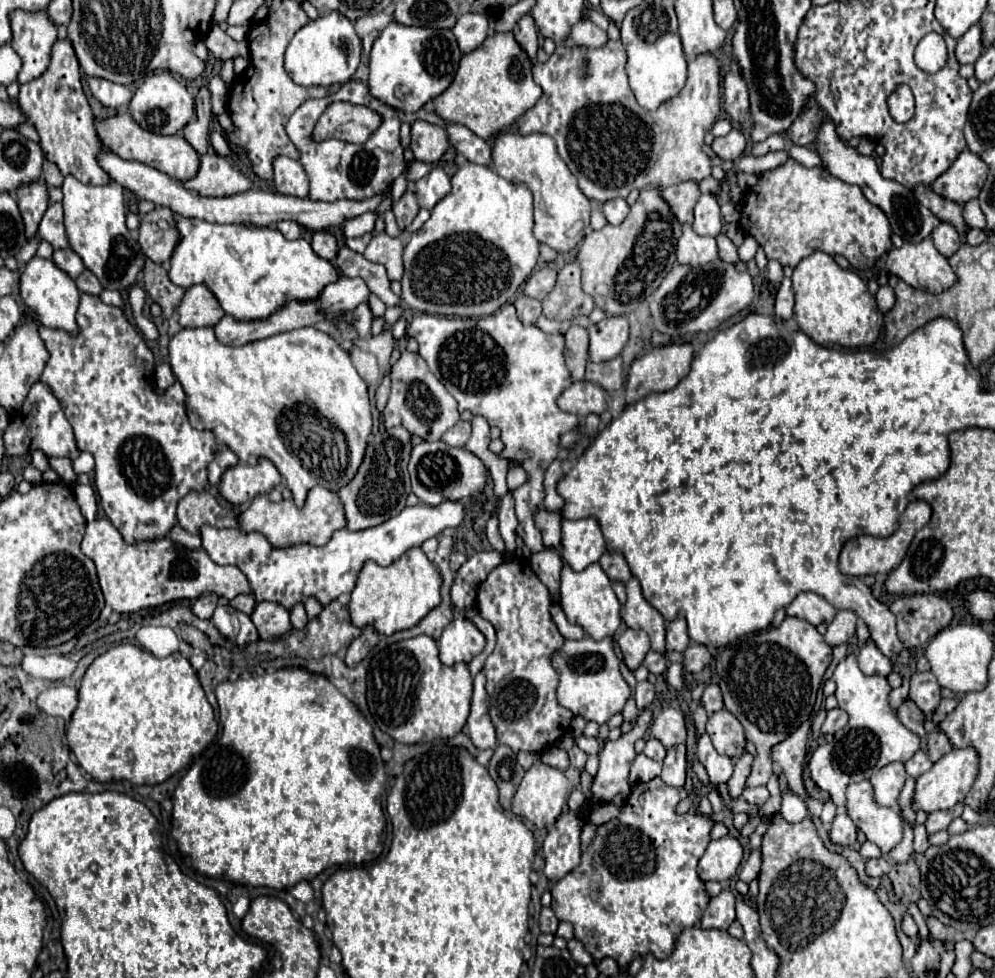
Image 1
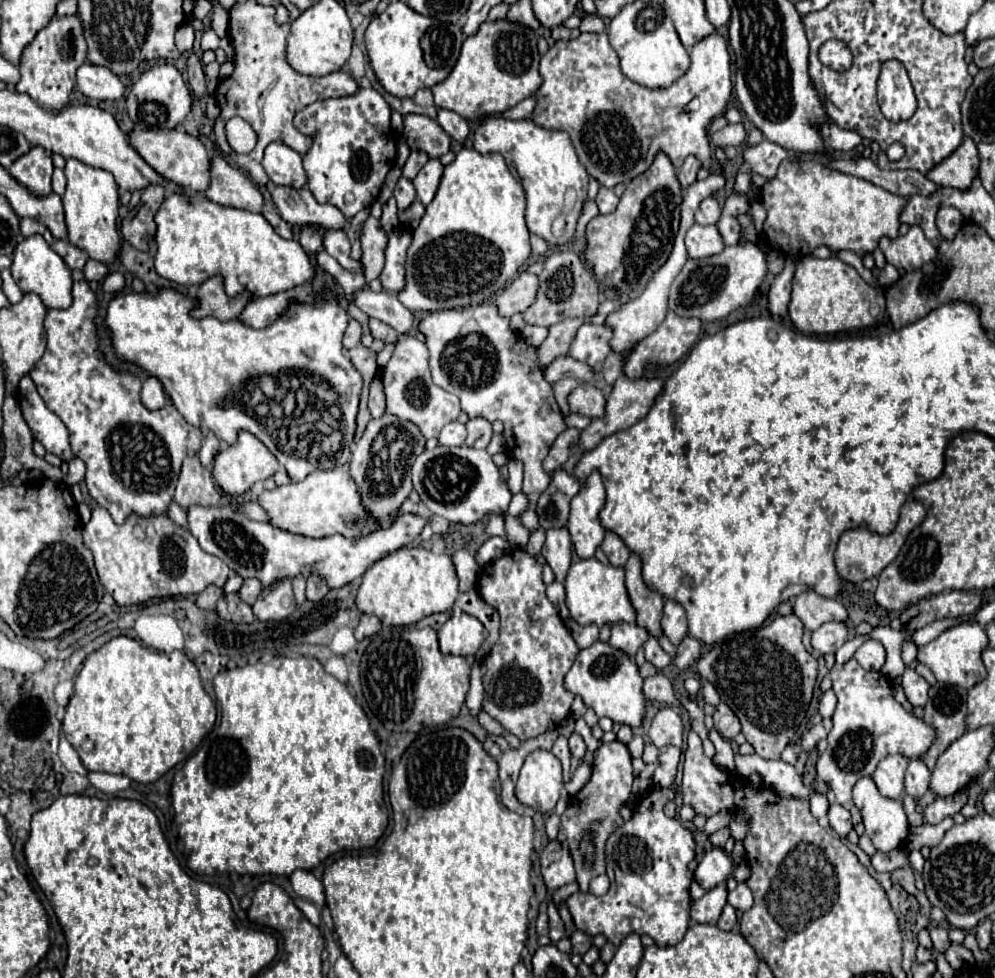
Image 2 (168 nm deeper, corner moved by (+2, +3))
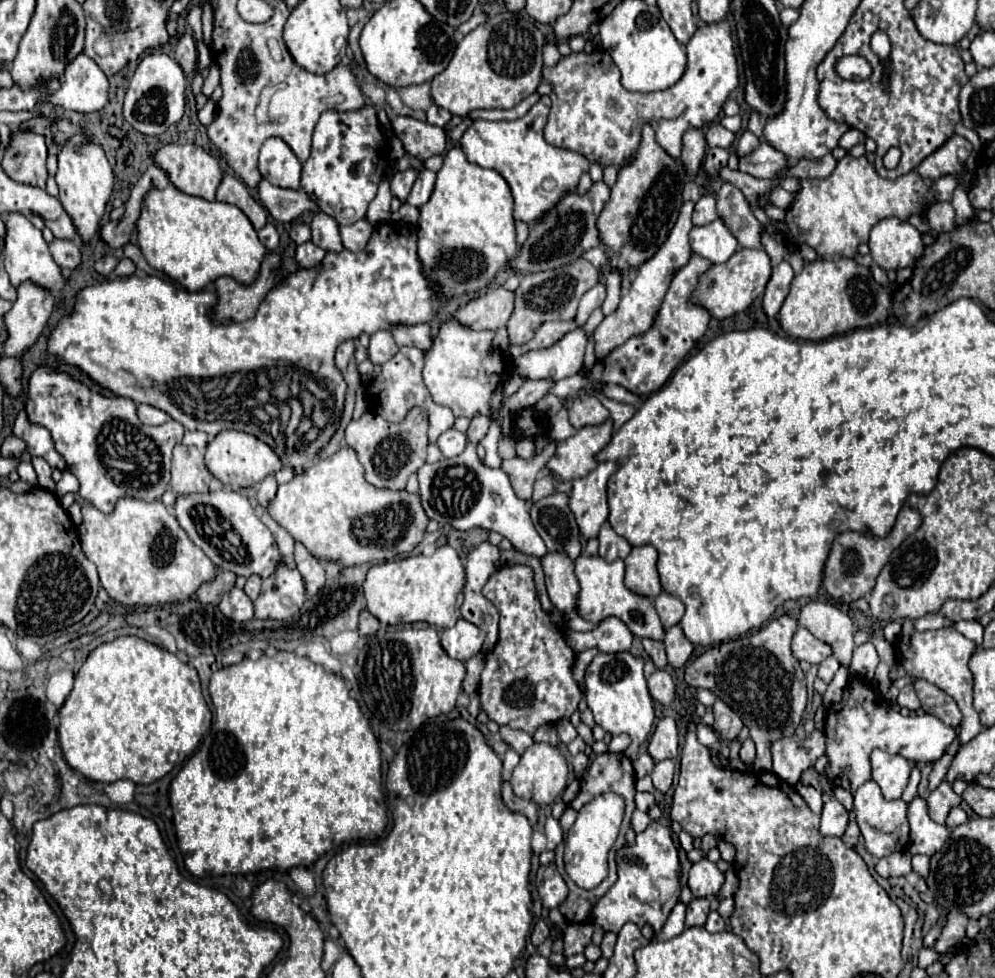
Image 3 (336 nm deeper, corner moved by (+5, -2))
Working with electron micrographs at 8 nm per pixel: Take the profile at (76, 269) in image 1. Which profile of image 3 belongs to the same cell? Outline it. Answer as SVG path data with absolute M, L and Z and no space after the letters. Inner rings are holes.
M54 239L50 243L50 253L54 257L54 261L60 267L68 267L68 269L76 269L80 265L80 249L74 241L64 241L64 239Z

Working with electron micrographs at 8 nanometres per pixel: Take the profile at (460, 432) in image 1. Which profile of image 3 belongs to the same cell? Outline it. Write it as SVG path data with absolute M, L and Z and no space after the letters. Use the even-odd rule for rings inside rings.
M452 427L452 429L448 429L446 433L442 433L438 437L438 447L440 447L440 451L442 451L444 457L460 455L464 451L464 447L466 447L466 435L460 433L460 431L456 431Z

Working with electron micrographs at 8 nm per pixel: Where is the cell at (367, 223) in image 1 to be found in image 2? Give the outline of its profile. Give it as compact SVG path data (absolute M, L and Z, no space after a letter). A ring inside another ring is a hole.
M275 186L271 196L281 218L289 224L311 224L321 228L343 228L347 224L347 218L335 206L319 204L309 188L295 190L291 186Z

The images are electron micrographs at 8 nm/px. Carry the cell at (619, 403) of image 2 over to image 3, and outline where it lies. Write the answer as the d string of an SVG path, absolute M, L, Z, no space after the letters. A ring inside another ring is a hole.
M612 419L604 421L602 425L582 427L576 435L560 441L556 447L554 457L548 461L546 469L558 475L562 481L572 481L576 477L584 477L594 467L598 467L594 455L610 441L612 433Z

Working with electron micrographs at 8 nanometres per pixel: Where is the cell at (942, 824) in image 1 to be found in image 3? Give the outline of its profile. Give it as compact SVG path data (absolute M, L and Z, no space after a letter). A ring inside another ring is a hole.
M942 781L930 795L928 795L928 813L932 817L932 821L936 823L944 823L950 809L958 807L962 803L962 797L956 795L950 787L950 783Z

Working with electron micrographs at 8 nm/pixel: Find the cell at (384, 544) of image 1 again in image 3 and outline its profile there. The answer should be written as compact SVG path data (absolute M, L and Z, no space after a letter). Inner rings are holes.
M220 489L206 495L186 495L176 499L176 519L188 537L212 559L212 563L222 571L232 571L234 575L250 577L258 575L268 579L278 563L280 551L270 529L256 517L250 501L234 491Z

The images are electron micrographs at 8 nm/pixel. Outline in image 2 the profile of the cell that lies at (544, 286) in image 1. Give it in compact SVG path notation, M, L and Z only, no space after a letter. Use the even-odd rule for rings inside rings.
M521 272L495 300L493 304L497 306L499 314L509 318L517 312L525 312L537 294L537 276L529 272Z

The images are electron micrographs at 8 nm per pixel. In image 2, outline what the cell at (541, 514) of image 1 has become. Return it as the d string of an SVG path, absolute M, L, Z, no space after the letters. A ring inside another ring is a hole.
M567 528L547 530L547 540L545 540L541 554L549 562L553 574L555 574L555 580L563 582L565 574L569 572L571 556L573 556L573 542L571 542Z

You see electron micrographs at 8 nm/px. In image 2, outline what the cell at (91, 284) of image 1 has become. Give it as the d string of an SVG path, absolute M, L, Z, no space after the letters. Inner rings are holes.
M87 260L87 264L85 264L85 268L83 268L83 272L85 272L85 278L87 280L103 280L105 276L107 276L107 266L103 264L103 262L97 262L97 260Z

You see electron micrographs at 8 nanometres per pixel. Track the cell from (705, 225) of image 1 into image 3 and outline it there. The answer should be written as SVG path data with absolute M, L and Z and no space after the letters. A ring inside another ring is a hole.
M702 195L700 201L696 203L694 207L694 225L708 225L712 221L718 219L718 213L716 213L716 201L712 195Z

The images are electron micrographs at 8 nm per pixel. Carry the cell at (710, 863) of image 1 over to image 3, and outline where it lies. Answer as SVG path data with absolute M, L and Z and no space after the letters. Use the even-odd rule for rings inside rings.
M702 859L692 865L690 877L688 877L688 887L692 891L692 897L712 897L714 893L720 891L724 883L724 873L712 863L710 859Z

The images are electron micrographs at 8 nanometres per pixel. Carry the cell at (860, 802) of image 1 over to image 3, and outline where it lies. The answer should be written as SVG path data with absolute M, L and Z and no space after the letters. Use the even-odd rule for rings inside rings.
M866 781L858 791L854 793L854 813L858 827L864 835L864 847L874 857L886 857L894 851L906 851L910 843L910 829L906 819L906 803L902 799L886 801L880 793L880 787L874 781Z

